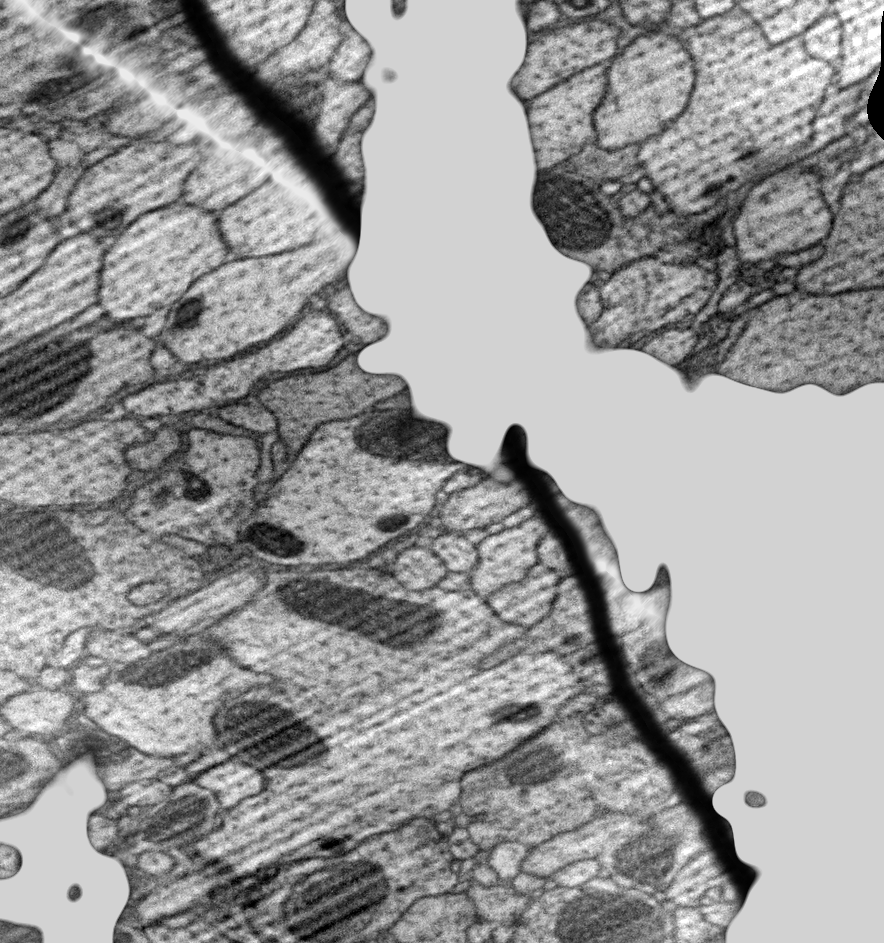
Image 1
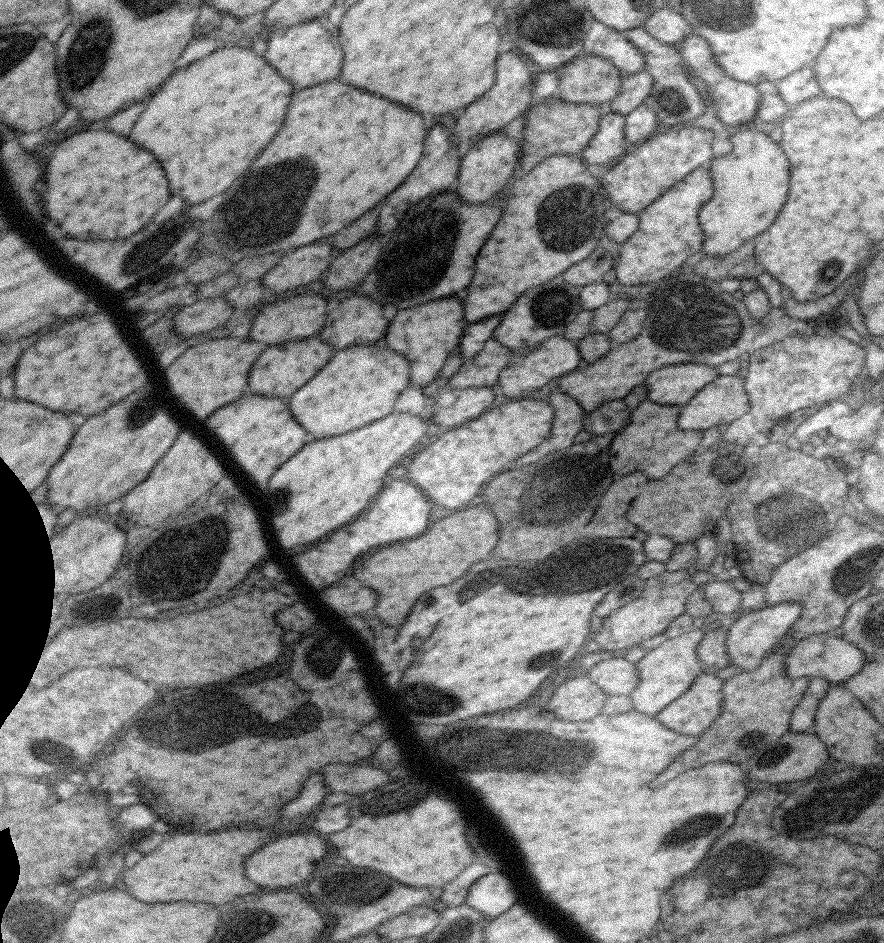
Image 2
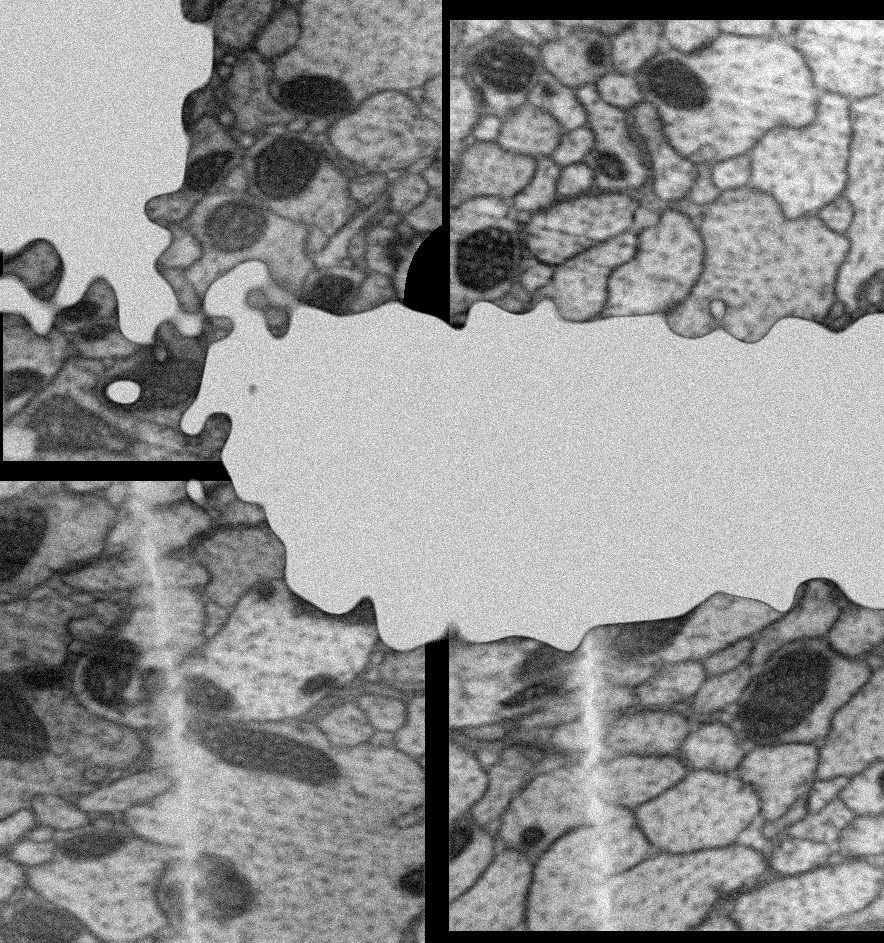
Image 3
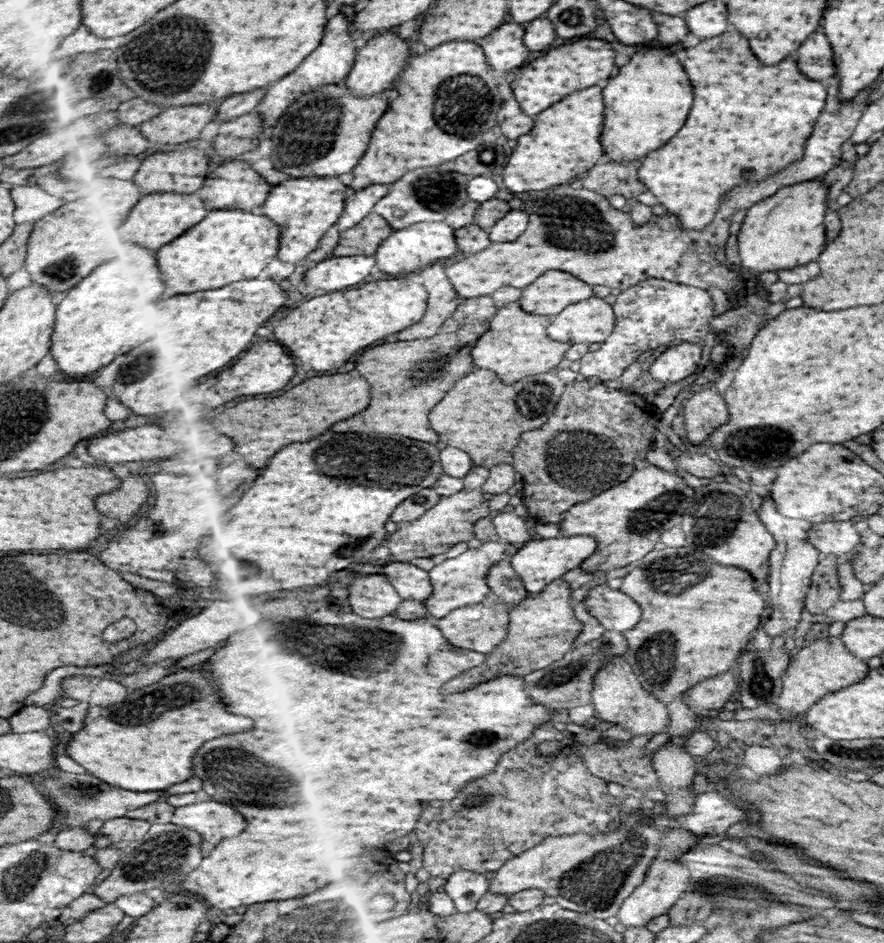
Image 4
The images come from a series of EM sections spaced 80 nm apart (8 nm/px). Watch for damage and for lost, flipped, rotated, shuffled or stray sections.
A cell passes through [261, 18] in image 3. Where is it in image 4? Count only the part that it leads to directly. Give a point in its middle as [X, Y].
[674, 365]

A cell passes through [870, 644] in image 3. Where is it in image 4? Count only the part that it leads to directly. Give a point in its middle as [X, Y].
[383, 60]

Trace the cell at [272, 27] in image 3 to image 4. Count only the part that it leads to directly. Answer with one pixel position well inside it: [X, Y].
[705, 409]

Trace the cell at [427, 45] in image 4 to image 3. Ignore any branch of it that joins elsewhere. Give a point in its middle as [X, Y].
[485, 170]

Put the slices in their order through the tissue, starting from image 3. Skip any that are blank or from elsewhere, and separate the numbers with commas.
3, 2, 1, 4

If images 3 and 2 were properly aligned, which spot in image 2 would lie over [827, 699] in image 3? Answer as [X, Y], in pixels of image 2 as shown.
[468, 242]

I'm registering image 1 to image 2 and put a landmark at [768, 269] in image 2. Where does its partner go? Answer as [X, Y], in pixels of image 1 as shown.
[649, 180]

